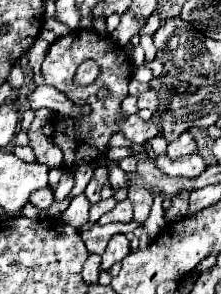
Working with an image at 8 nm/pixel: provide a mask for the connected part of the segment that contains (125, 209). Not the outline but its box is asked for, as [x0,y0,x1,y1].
[97,199,133,225]

